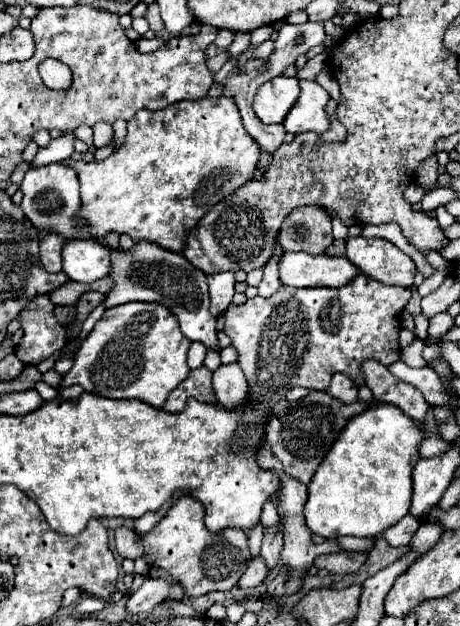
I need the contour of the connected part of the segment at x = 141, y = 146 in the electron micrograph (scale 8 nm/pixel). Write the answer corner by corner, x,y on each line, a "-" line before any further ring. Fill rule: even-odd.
205,96
203,100
197,100
197,102
179,102
179,104
171,104
171,108
165,108
165,110
139,110
137,116
129,122
129,128
127,128
127,136
123,140
123,144
105,160
101,162
85,162
85,160
74,161
68,158
63,162
67,166
71,166
77,170
79,174
79,182
81,182
81,210
77,212
77,218
75,218
75,224
77,226
89,226
89,234
91,238
95,240
103,240
107,234
111,232
117,232
117,234
127,234
133,238
133,242
141,242
141,240
147,240
147,242
153,242
165,250
171,250
171,252
183,252
185,250
185,240
189,236
189,232
195,228
197,220
205,216
207,210
213,208
215,202
227,198
229,194
233,194
235,188
239,188
241,184
245,184
247,180
251,180
255,176
255,166
257,166
257,160
259,160
259,144
247,134
247,130
243,128
241,124
241,116
239,116
239,110
237,110
237,104
233,98
211,98
211,96

